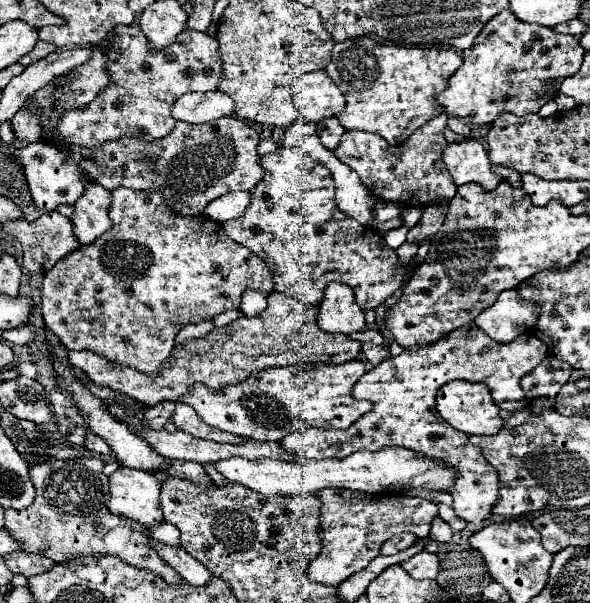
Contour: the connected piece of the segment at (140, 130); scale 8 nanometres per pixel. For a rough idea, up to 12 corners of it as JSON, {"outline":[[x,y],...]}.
{"outline":[[137,25],[107,51],[111,85],[65,111],[79,147],[173,131],[185,93],[215,91],[219,41],[183,31],[153,53]]}

